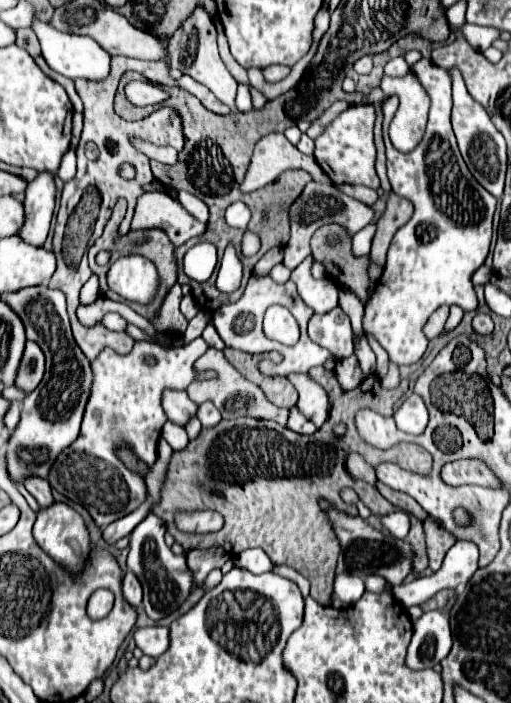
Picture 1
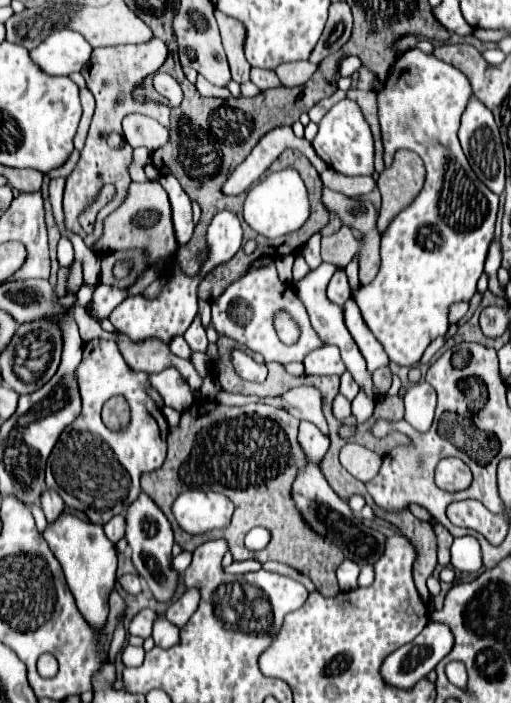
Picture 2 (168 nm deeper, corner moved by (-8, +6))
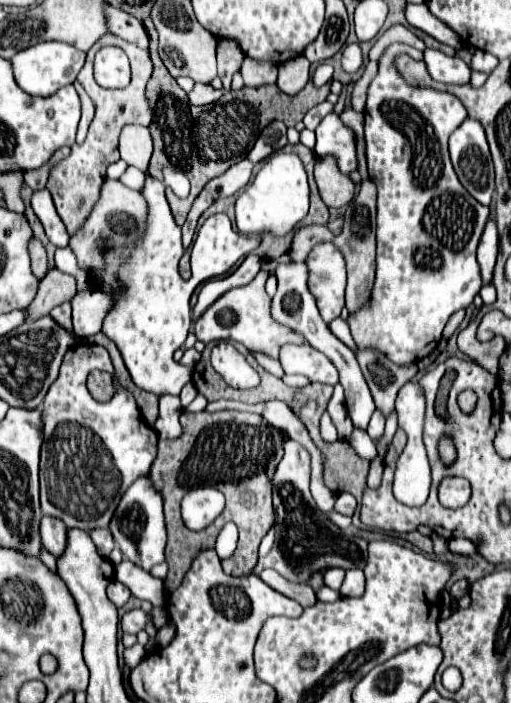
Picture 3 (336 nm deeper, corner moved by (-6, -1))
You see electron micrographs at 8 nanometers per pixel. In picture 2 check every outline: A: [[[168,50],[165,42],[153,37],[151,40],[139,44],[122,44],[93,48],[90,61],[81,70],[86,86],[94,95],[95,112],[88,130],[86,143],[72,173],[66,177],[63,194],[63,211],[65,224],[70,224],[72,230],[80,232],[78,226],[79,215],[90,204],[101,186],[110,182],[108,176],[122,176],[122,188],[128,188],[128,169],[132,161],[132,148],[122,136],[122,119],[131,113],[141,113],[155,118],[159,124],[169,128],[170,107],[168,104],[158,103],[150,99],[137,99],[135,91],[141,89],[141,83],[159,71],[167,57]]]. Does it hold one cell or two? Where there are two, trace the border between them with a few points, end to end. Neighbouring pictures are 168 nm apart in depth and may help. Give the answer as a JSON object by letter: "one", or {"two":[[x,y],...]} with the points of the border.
{"A":"one"}

